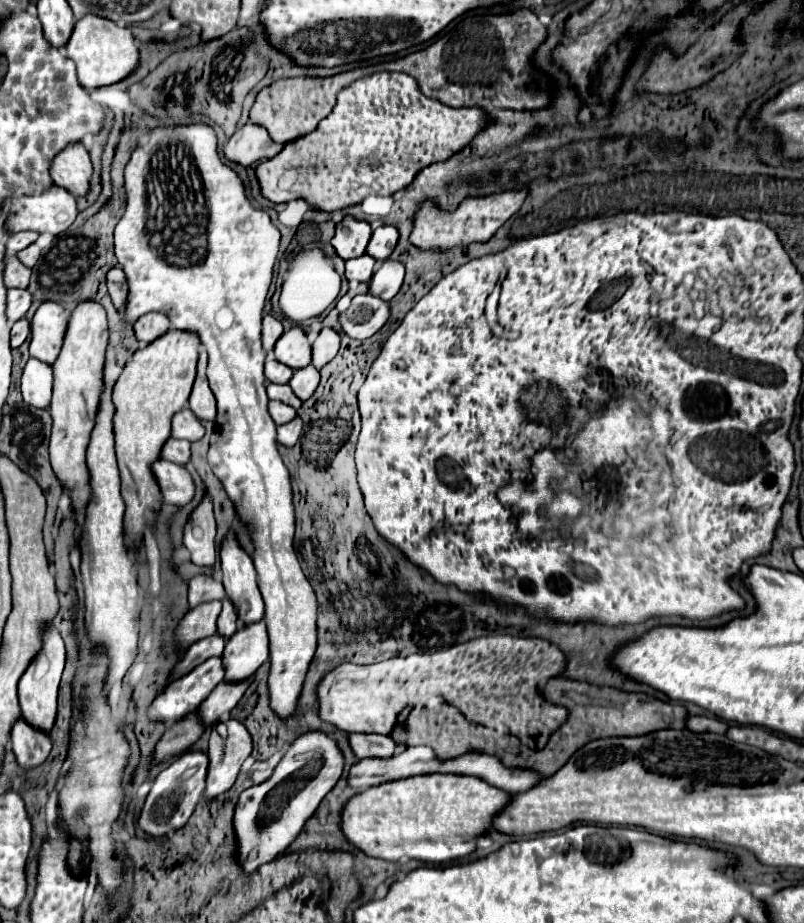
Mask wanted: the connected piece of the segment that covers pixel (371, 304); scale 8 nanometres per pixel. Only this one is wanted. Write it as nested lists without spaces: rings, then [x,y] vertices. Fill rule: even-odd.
[[[369,293],[355,295],[347,311],[339,313],[341,329],[353,339],[367,339],[375,335],[389,317],[389,303]]]

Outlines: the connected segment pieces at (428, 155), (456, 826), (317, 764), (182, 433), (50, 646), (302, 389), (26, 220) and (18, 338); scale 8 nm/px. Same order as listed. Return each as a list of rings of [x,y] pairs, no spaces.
[[[379,71],[341,89],[337,95],[337,105],[325,119],[319,121],[317,129],[287,143],[273,159],[263,161],[257,167],[257,177],[263,195],[273,203],[307,199],[315,209],[335,211],[353,203],[361,203],[369,195],[397,193],[413,181],[419,169],[445,161],[449,155],[463,149],[473,139],[473,135],[483,129],[485,121],[487,117],[481,109],[455,109],[421,95],[415,79],[407,73]]]
[[[429,773],[387,781],[349,797],[341,809],[341,833],[367,857],[399,861],[403,857],[443,863],[475,849],[475,837],[491,829],[489,817],[509,793],[469,775]]]
[[[313,731],[313,733],[301,735],[293,741],[293,745],[281,757],[281,761],[273,769],[273,775],[267,781],[245,789],[239,795],[237,805],[235,805],[235,813],[233,813],[233,833],[235,833],[235,843],[237,843],[237,847],[235,847],[237,857],[235,859],[237,859],[237,865],[239,865],[243,875],[255,873],[261,865],[271,863],[277,859],[277,855],[285,853],[285,849],[297,839],[305,821],[315,813],[321,799],[333,789],[333,785],[341,777],[341,771],[343,771],[343,755],[337,749],[335,741],[329,739],[325,733]]]
[[[183,407],[171,419],[171,437],[197,441],[197,439],[203,437],[203,425],[187,407]]]
[[[49,627],[49,633],[45,635],[45,645],[43,645],[39,657],[33,659],[33,665],[29,665],[29,669],[23,673],[23,677],[19,681],[19,705],[23,711],[23,719],[33,729],[39,729],[45,733],[49,733],[53,729],[53,723],[57,717],[57,689],[59,689],[61,671],[63,671],[61,651],[65,651],[63,639],[55,627]]]
[[[307,365],[307,367],[303,367],[303,369],[297,369],[297,371],[293,373],[289,385],[291,385],[293,393],[295,393],[301,401],[307,401],[307,399],[315,393],[315,389],[317,389],[317,385],[319,385],[319,371],[317,371],[313,365]]]
[[[51,185],[45,191],[41,191],[39,195],[19,195],[19,197],[11,197],[9,201],[5,201],[3,209],[7,211],[5,217],[5,225],[9,231],[37,231],[37,233],[51,233],[51,235],[59,235],[63,233],[77,217],[77,205],[75,205],[75,197],[71,195],[71,191],[67,191],[65,187],[59,185]]]
[[[23,317],[11,329],[11,347],[19,347],[29,337],[29,321]]]

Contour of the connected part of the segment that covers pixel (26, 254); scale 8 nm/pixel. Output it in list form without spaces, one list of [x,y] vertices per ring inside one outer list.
[[[29,245],[27,249],[23,249],[23,251],[17,253],[17,259],[19,259],[23,265],[33,267],[33,265],[37,263],[37,259],[39,259],[39,247],[37,247],[37,245]]]

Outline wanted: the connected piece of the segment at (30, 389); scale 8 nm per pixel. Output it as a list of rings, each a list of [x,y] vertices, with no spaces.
[[[31,357],[23,369],[21,377],[21,393],[25,403],[33,407],[49,407],[51,401],[51,365]]]

